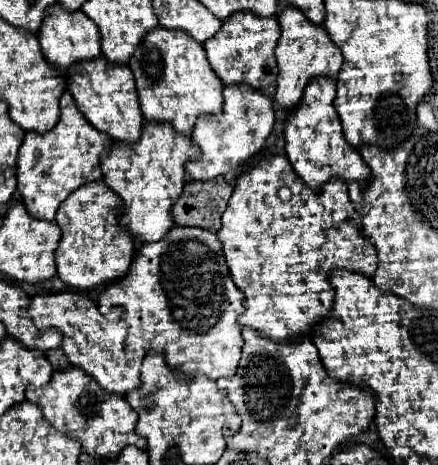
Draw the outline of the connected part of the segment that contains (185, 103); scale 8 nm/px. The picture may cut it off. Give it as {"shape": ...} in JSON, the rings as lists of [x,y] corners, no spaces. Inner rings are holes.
{"shape":[[[155,26],[145,34],[129,60],[135,74],[139,104],[145,120],[169,122],[181,134],[191,134],[201,114],[219,114],[223,106],[223,82],[215,76],[205,56],[203,44],[183,30],[165,30]]]}

